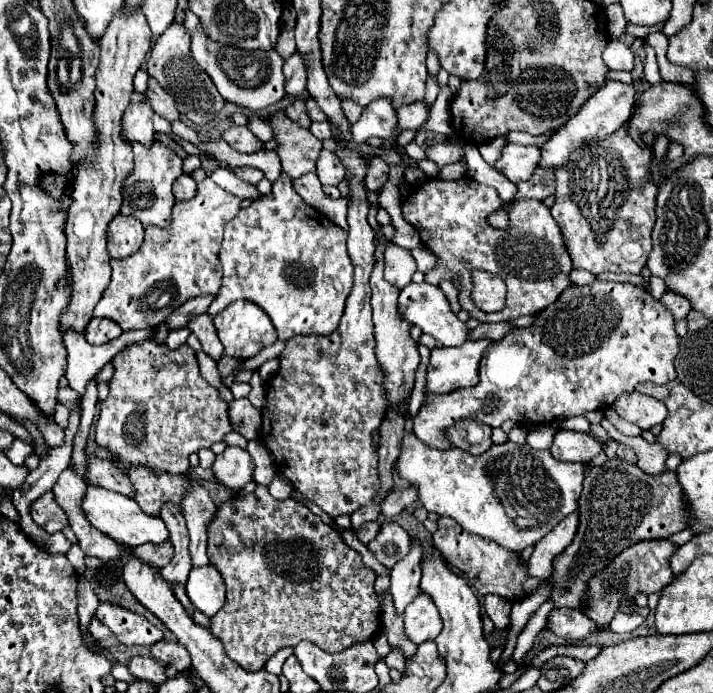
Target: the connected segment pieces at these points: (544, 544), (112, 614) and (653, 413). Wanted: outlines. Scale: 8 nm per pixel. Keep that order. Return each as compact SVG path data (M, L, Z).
M572 512L572 516L566 516L550 534L546 534L536 546L534 552L526 564L528 576L548 580L552 576L554 558L572 544L574 534L578 528L578 512Z
M100 602L100 606L94 612L94 618L98 618L104 626L108 626L110 632L120 640L120 644L126 646L132 644L152 646L162 640L162 630L150 624L144 616L118 604Z
M630 392L630 394L620 396L614 402L614 410L628 422L640 426L642 430L662 424L666 418L666 406L660 400L640 394L640 392Z

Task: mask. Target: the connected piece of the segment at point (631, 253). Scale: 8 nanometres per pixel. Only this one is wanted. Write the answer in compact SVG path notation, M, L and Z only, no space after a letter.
M628 126L618 128L604 140L584 144L570 154L564 168L556 168L556 192L552 218L560 226L574 268L600 272L640 274L652 250L650 232L654 228L654 208L658 186L650 180L652 150L640 146L628 134Z

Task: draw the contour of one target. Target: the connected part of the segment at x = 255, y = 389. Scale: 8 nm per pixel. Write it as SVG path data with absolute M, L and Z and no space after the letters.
M258 372L252 376L250 386L252 386L252 390L250 390L250 394L248 394L248 400L252 400L252 406L260 410L260 408L264 406L264 392L266 392L266 386L264 386L264 382L260 380L260 374L258 374Z

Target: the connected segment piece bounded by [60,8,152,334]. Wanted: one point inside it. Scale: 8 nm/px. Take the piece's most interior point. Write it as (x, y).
(96, 191)

